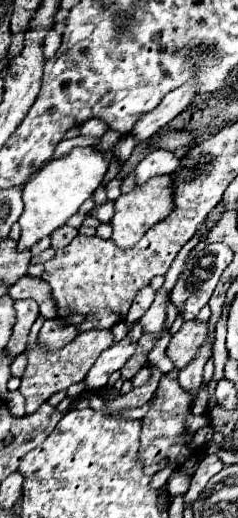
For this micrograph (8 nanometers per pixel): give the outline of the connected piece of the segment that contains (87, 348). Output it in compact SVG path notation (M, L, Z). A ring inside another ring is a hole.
M83 331L79 333L71 343L67 343L65 347L57 349L57 351L45 351L39 345L35 345L29 353L27 353L27 367L25 373L21 377L21 385L19 391L25 397L27 403L27 413L35 413L37 407L41 403L45 403L53 393L67 389L73 383L83 381L83 375L87 373L87 367L91 367L91 363L95 363L95 359L99 357L101 351L105 351L107 347L113 345L113 335L111 331Z

